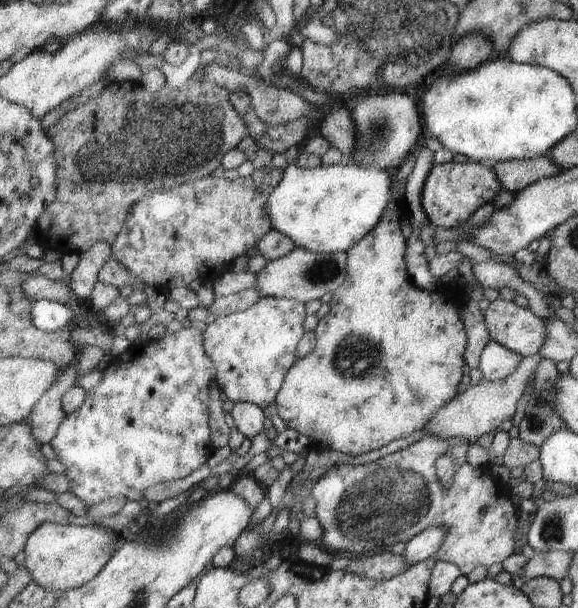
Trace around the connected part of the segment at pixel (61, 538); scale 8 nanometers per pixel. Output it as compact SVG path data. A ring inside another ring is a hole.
M88 522L83 526L43 524L31 534L24 549L24 567L46 589L68 591L85 586L104 570L112 559L120 542L118 534L110 529Z

